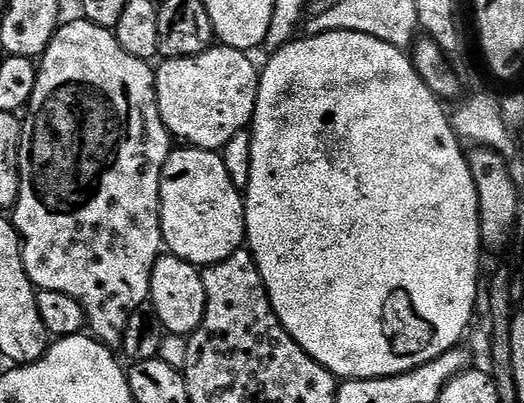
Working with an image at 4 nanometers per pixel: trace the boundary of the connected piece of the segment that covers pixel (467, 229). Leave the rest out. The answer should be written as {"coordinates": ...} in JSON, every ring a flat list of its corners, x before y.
{"coordinates":[[319,32,319,33,318,33,318,35,316,35,316,36,310,36,310,35,305,35,305,36,304,36,304,37,303,37,303,39,304,39,304,40,301,40,301,38,295,38,295,39,293,39,293,40,291,40,291,41,289,41,289,43,288,43,288,44,286,44,286,45,282,45,282,47,281,47,281,48,280,48,280,49,278,49,278,50,276,50,276,51,273,51,273,52,272,52,272,53,271,53,271,55,269,55,269,56,268,56,268,57,270,57,270,58,269,58,269,60,268,60,268,65,266,65,266,66,265,66,265,68,262,68,262,71,261,71,261,72,260,72,260,85,259,85,259,86,258,86,258,98,257,98,257,99,256,99,256,109,255,109,255,110,254,110,254,114,253,114,253,115,252,115,252,123,251,123,251,125,250,125,250,131,251,131,251,133,252,133,252,161,251,161,251,162,250,162,250,182,249,182,249,183,248,183,248,186,247,186,247,189,246,189,246,195,245,195,245,196,244,196,244,231,245,231,245,233,246,233,246,248,247,248,247,251,249,251,249,252,251,252,251,253,252,253,252,257,253,257,253,258,254,258,254,262,255,262,255,263,256,263,256,265,257,265,257,266,258,266,258,274,262,274,262,282,263,282,263,283,264,283,264,285,265,285,265,286,266,286,266,290,267,290,267,291,268,291,268,297,269,297,269,298,270,298,270,302,271,302,271,303,272,303,272,309,274,309,274,310,275,310,275,312,276,312,276,313,277,313,277,314,278,314,278,318,279,318,279,319,280,319,280,321,281,321,281,322,282,322,282,326,283,326,283,327,284,327,284,328,285,328,285,330,286,330,286,331,288,331,288,332,289,332,289,333,290,333,290,335,291,335,291,336,293,336,293,338,294,338,294,339,295,339,295,340,296,340,296,341,297,341,297,342,298,342,298,346,302,346,302,350,303,350,303,351,304,351,304,352,305,352,305,353,306,353,306,354,310,354,310,355,311,355,311,356,312,356,312,357,314,357,314,359,315,359,315,360,317,360,317,362,319,362,319,364,320,364,320,365,321,365,321,366,323,366,323,368,325,368,325,370,327,370,327,372,331,372,331,373,332,373,332,375,333,375,333,376,335,376,335,377,337,377,337,378,339,378,339,379,340,379,340,380,341,380,341,381,345,381,345,380,369,380,369,379,370,379,370,378,382,378,382,377,383,377,383,376,397,376,397,375,398,375,398,374,402,374,402,373,403,373,403,372,409,372,409,371,410,371,410,370,414,370,414,369,415,369,415,368,420,368,420,367,421,367,421,366,423,366,423,364,428,364,428,363,430,363,430,361,432,361,432,360,433,360,433,359,434,359,434,358,438,358,438,357,439,357,439,356,441,356,441,355,442,355,442,354,446,354,446,353,447,353,447,352,448,352,448,351,449,351,449,350,450,350,450,349,451,349,451,348,455,348,455,347,457,347,457,345,459,345,459,344,460,344,460,343,461,343,461,341,463,341,463,340,460,340,460,339,462,339,462,338,463,338,463,336,464,336,464,331,466,331,466,330,467,330,467,328,468,328,468,323,470,323,470,322,471,322,471,320,472,320,472,311,474,311,474,310,475,310,475,308,476,308,476,291,478,291,478,290,479,290,479,288,480,288,480,291,481,291,481,288,482,288,482,282,481,282,481,286,480,286,480,252,481,252,481,253,482,253,482,245,481,245,481,242,480,242,480,203,479,203,479,202,478,202,478,190,477,190,477,189,476,189,476,183,475,183,475,182,474,182,474,178,473,178,473,177,472,177,472,175,471,175,471,174,470,174,470,166,469,166,469,165,468,165,468,158,467,158,467,155,466,155,466,152,465,152,465,149,463,149,463,150,462,150,462,149,460,149,460,147,462,147,462,141,461,141,461,139,460,139,460,137,459,137,459,136,457,136,457,134,456,134,456,131,454,131,454,130,453,130,453,129,452,129,452,122,451,122,451,119,450,119,450,116,449,116,449,113,448,113,448,112,447,112,447,111,446,111,446,112,445,112,445,113,444,113,444,108,445,108,445,105,444,105,444,104,443,104,443,103,442,103,442,101,441,101,441,99,440,99,440,97,438,97,438,96,436,96,436,95,434,95,434,94,433,94,433,93,432,93,432,91,431,91,431,90,430,90,430,86,426,86,426,82,425,82,425,81,424,81,424,80,423,80,423,78,422,78,422,77,421,77,421,76,420,76,420,75,419,75,419,74,418,74,418,70,417,70,417,69,416,69,416,68,415,68,415,66,413,66,413,65,412,65,412,61,411,61,411,59,410,59,410,56,409,56,409,53,408,53,408,52,407,52,407,51,404,51,404,50,401,50,401,49,399,49,399,48,395,48,395,47,394,47,394,46,390,46,390,45,389,45,389,44,387,44,387,43,386,43,386,42,382,42,382,41,381,41,381,40,379,40,379,39,378,39,378,38,370,38,370,34,358,34,358,33,357,33,357,32]]}

